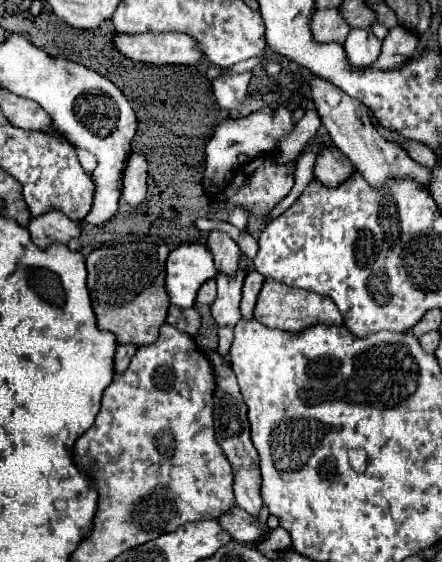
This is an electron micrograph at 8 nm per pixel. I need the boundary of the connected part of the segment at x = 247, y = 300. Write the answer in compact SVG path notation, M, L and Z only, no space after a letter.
M250 270L246 274L246 280L242 286L242 302L240 302L242 318L246 318L246 320L254 318L254 304L256 304L256 298L258 298L258 292L260 292L264 280L266 278L262 274L258 274L256 270Z

